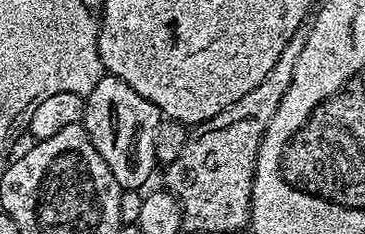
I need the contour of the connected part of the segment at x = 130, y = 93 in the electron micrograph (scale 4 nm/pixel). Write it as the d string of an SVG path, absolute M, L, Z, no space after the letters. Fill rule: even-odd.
M104 74L97 85L85 97L83 104L83 128L89 133L89 141L101 153L105 165L117 177L117 185L125 191L137 191L148 186L147 178L157 170L153 137L157 137L157 125L161 113L153 101L141 97L137 89L125 85L116 75Z

